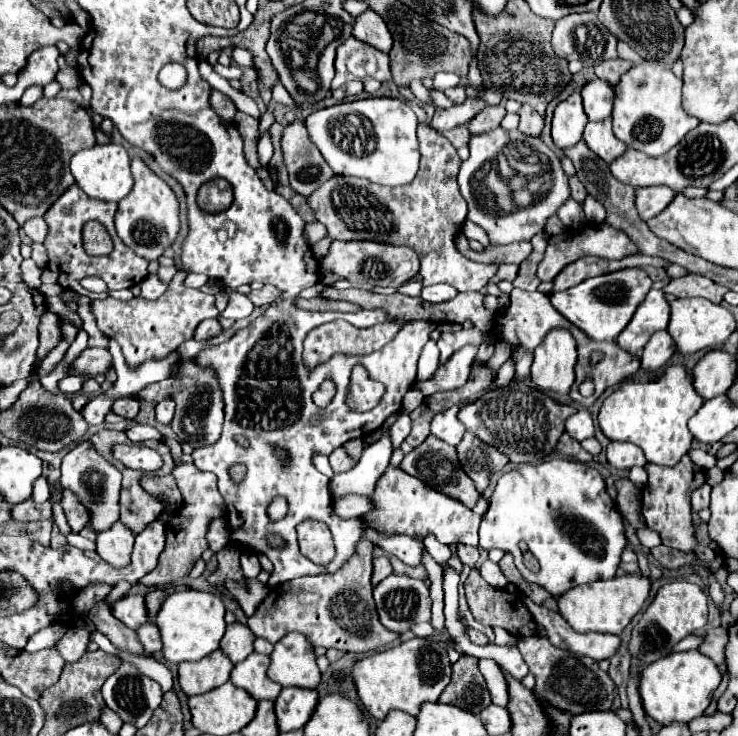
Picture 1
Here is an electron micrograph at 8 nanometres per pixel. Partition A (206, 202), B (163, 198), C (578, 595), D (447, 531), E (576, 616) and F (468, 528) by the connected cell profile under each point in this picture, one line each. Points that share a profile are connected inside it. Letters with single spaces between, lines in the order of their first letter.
A
B
C E
D F

